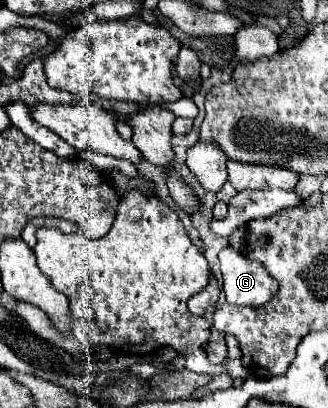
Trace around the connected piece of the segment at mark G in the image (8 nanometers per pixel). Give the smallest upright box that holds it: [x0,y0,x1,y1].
[218,246,278,306]

